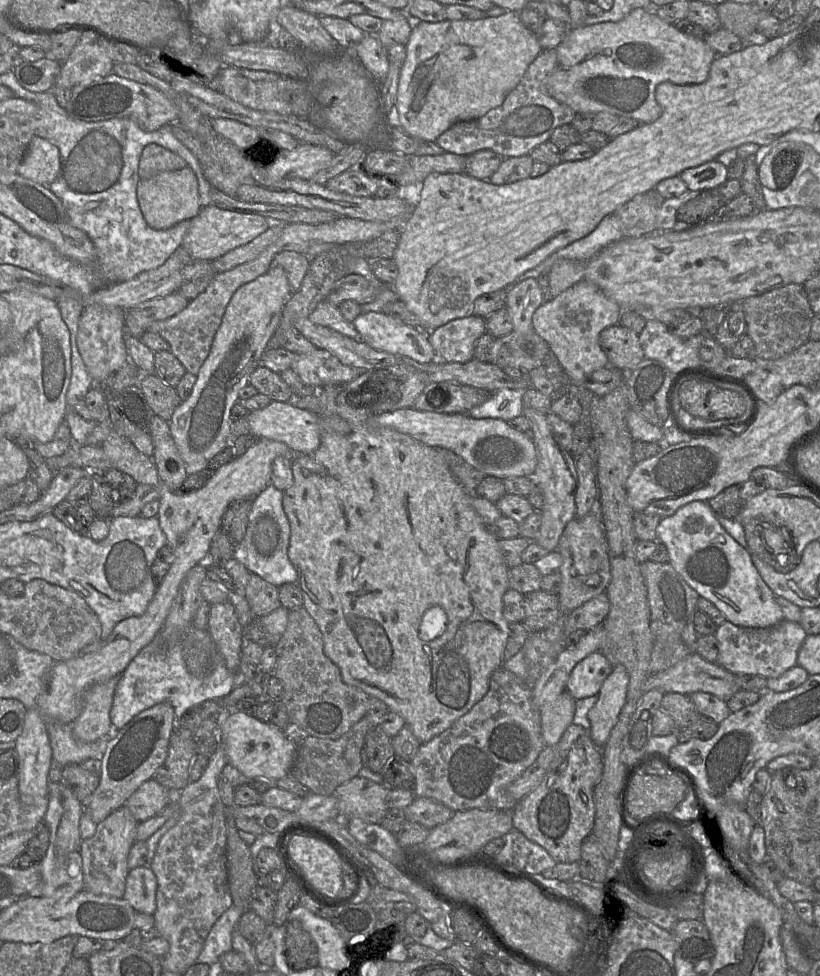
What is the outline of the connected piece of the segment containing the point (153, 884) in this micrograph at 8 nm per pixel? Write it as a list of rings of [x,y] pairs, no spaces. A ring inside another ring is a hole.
[[[148,866],[129,870],[123,898],[136,912],[154,915],[156,911],[157,879]]]

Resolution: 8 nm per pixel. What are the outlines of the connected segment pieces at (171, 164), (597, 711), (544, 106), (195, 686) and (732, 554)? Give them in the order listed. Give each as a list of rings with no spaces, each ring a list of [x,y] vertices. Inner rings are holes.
[[[148,144],[141,152],[138,176],[139,179],[147,179],[156,173],[174,171],[185,166],[185,160],[174,152],[157,144]]]
[[[621,664],[613,666],[601,686],[596,704],[588,712],[589,735],[599,748],[606,744],[617,723],[626,701],[628,684],[629,676],[626,668]]]
[[[556,49],[542,50],[499,107],[478,119],[455,123],[437,138],[436,144],[445,153],[466,157],[482,150],[493,151],[503,158],[530,154],[536,146],[550,139],[555,128],[570,124],[576,114],[572,108],[557,101],[545,90],[545,78],[554,69],[556,62]]]
[[[188,626],[169,641],[168,646],[161,644],[161,634],[145,646],[119,675],[115,688],[110,719],[116,731],[122,729],[141,712],[161,703],[169,702],[180,718],[191,707],[201,705],[207,700],[219,700],[228,695],[237,685],[237,675],[231,673],[208,630]]]
[[[693,501],[685,504],[673,515],[663,517],[656,531],[657,540],[667,548],[671,566],[700,597],[713,603],[727,621],[743,628],[768,628],[785,621],[775,594],[763,581],[752,562],[751,552],[725,531],[707,502]]]

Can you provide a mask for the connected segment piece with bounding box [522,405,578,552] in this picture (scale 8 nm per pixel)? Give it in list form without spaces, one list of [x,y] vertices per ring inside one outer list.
[[[523,405],[522,415],[530,422],[530,436],[537,450],[537,465],[531,478],[543,493],[543,506],[540,511],[542,519],[534,541],[551,552],[556,550],[566,524],[576,517],[574,494],[578,477],[575,457],[556,442],[551,426],[547,422],[546,413]]]

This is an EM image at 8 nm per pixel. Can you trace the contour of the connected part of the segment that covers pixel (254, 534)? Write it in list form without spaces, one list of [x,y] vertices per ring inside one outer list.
[[[272,484],[253,499],[245,536],[240,545],[235,546],[234,556],[250,573],[258,575],[276,587],[285,583],[296,583],[298,578],[288,558],[290,524],[282,500],[283,492]]]

